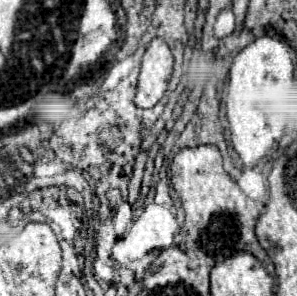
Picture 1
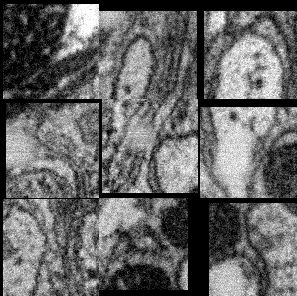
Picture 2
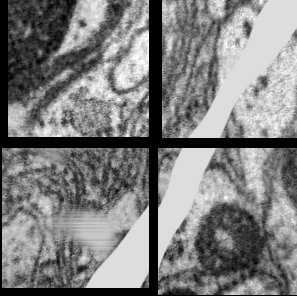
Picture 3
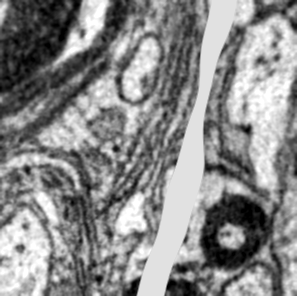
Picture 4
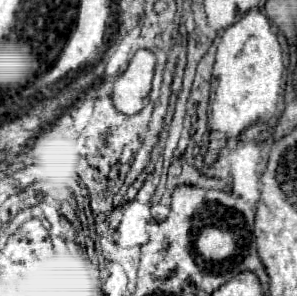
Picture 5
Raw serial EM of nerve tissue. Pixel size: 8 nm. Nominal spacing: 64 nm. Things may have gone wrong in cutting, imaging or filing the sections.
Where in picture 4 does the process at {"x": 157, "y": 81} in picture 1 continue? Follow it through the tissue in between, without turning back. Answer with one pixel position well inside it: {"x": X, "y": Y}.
{"x": 138, "y": 80}

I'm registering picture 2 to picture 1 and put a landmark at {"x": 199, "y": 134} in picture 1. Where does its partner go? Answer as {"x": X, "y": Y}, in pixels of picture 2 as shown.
{"x": 185, "y": 117}

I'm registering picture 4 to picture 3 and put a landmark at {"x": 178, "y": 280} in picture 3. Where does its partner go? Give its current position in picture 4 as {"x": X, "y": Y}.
{"x": 184, "y": 271}

